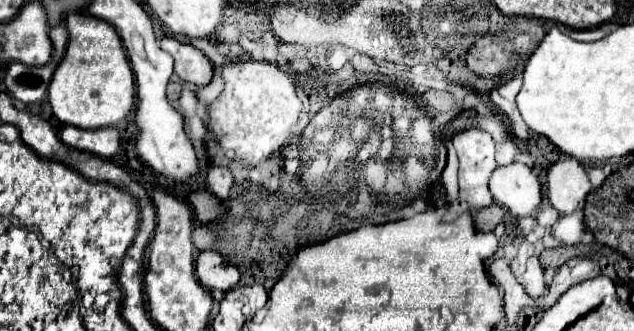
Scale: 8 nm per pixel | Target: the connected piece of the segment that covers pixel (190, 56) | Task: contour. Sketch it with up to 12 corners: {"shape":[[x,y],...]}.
{"shape":[[162,38],[174,58],[174,72],[190,84],[206,86],[214,68],[192,44]]}

